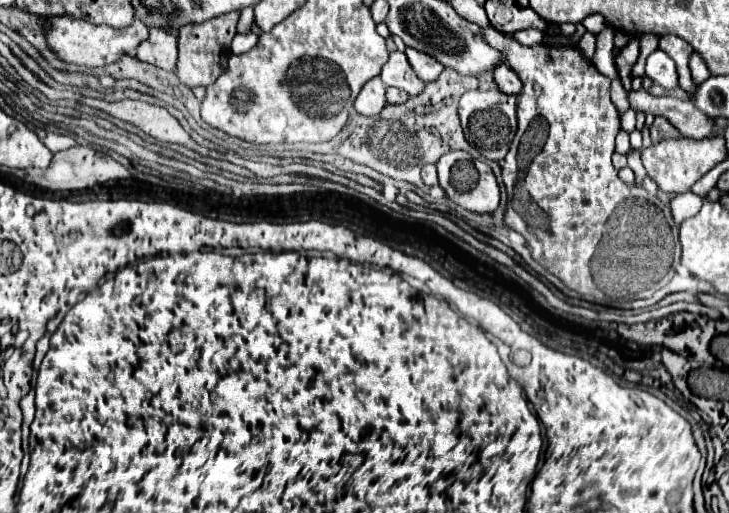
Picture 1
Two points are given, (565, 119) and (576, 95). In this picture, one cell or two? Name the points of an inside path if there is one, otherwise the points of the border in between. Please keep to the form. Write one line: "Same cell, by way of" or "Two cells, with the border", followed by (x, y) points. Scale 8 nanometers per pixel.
Same cell, by way of (575, 106)

